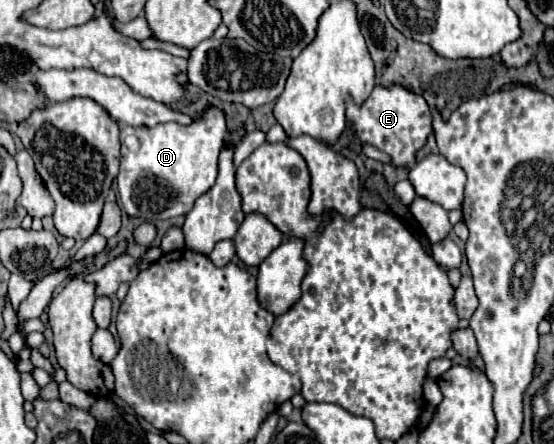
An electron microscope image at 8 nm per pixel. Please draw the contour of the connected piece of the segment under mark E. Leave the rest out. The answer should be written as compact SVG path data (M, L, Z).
M398 84L374 86L372 94L362 104L356 104L348 96L346 120L348 120L348 126L356 130L358 138L364 144L372 144L378 150L386 152L394 168L406 168L406 170L416 166L416 154L432 134L432 116L426 100L416 92L406 90L404 86L398 86Z

